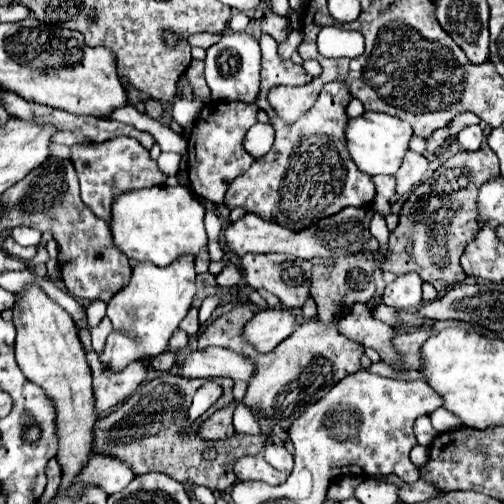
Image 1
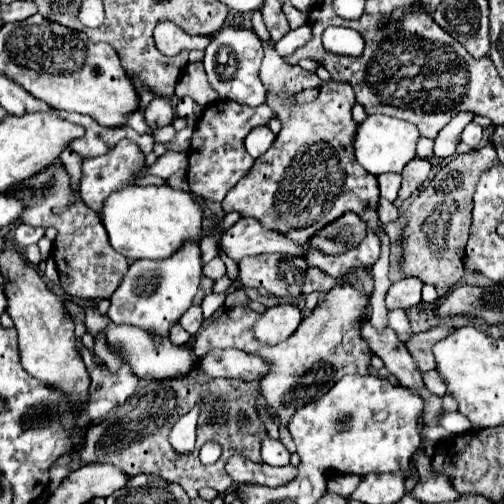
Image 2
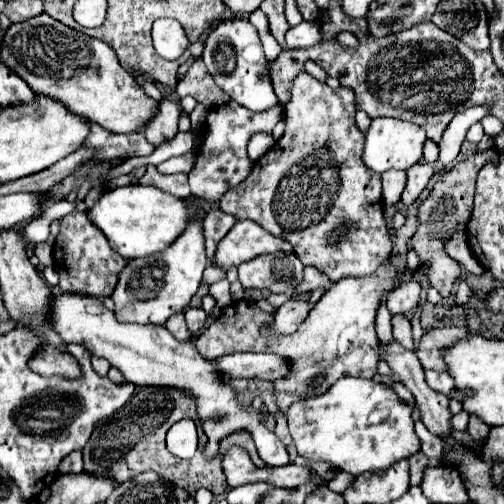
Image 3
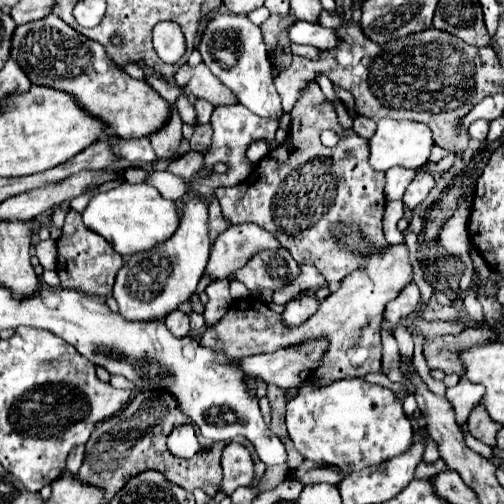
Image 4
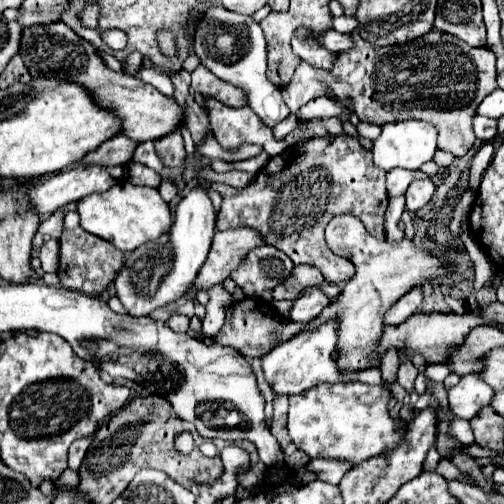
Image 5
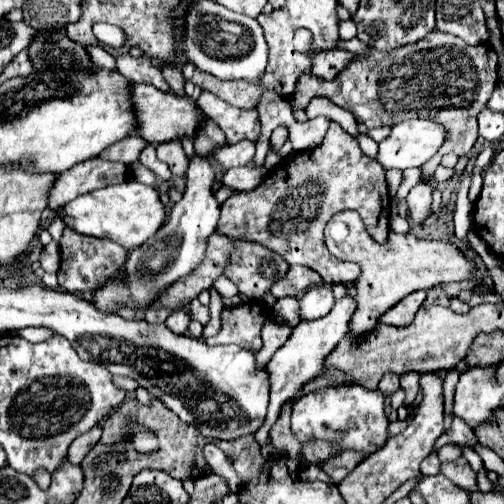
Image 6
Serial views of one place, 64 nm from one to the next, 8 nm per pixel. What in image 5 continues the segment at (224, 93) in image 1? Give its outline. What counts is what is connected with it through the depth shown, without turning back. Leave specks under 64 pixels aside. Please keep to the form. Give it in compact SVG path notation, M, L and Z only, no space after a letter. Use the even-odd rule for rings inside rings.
M210 6L196 26L194 36L194 52L200 62L214 72L220 80L240 88L244 92L246 104L266 122L268 126L276 126L280 120L285 119L290 111L282 98L278 86L274 86L266 76L266 42L262 28L252 22L250 16L242 16L230 12L222 6Z

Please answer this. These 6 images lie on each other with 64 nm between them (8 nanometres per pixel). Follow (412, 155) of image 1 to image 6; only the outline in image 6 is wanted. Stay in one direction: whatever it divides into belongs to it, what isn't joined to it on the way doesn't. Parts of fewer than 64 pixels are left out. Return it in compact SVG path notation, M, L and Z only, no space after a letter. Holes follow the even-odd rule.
M418 182L410 190L406 202L408 202L408 214L410 214L412 224L416 224L416 226L422 224L428 216L430 204L432 204L432 186L426 182Z

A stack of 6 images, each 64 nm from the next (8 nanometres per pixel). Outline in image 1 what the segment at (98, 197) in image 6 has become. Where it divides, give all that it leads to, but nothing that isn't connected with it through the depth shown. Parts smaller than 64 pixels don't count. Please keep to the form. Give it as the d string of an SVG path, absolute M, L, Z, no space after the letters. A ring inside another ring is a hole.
M152 186L126 192L112 204L112 236L114 244L134 262L152 262L168 266L180 256L198 256L208 248L208 234L204 228L204 206L186 186Z

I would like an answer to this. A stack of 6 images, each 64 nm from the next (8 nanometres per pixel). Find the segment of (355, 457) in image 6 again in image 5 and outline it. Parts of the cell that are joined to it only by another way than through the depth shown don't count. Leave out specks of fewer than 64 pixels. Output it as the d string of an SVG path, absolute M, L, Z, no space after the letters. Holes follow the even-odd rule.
M310 460L306 464L306 470L308 472L314 472L318 476L318 480L322 482L328 482L328 484L338 484L342 480L342 476L350 470L352 466L344 464L344 462L338 462L338 460Z

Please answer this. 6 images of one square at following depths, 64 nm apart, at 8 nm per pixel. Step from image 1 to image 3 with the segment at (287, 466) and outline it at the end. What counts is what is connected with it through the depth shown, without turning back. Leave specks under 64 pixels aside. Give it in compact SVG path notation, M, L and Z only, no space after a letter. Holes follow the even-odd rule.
M56 294L52 302L52 320L56 332L64 342L84 344L90 354L106 358L116 366L126 380L136 386L174 386L190 392L198 402L198 418L210 440L222 440L234 430L246 428L252 432L260 458L268 466L286 466L290 464L286 446L278 440L274 432L268 432L258 420L254 408L240 408L236 394L230 386L222 384L222 376L216 372L214 364L202 358L194 346L194 340L176 340L166 328L160 326L142 326L142 324L124 324L114 318L110 310L104 308L100 298L78 296L78 294Z

